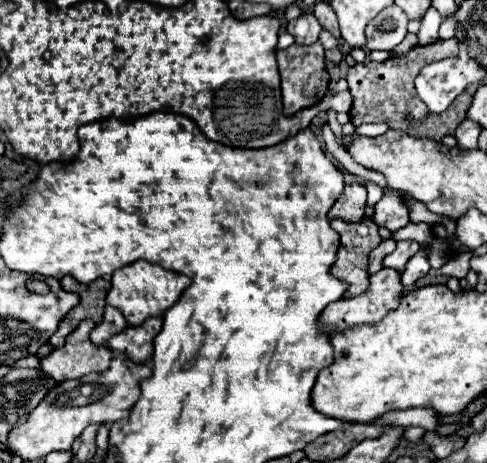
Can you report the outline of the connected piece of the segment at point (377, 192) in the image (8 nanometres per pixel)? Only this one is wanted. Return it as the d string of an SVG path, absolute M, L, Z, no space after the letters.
M365 182L365 188L369 192L369 200L367 200L367 214L371 214L371 206L383 196L383 188L379 188L375 182Z

